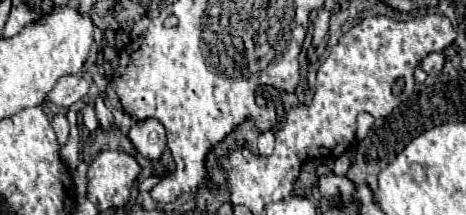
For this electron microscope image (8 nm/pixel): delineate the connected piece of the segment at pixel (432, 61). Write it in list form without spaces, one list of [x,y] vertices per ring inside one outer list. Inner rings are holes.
[[[431,52],[429,56],[423,58],[421,66],[423,66],[423,70],[425,70],[427,74],[436,75],[441,72],[443,66],[445,66],[445,54],[443,54],[443,52]]]

